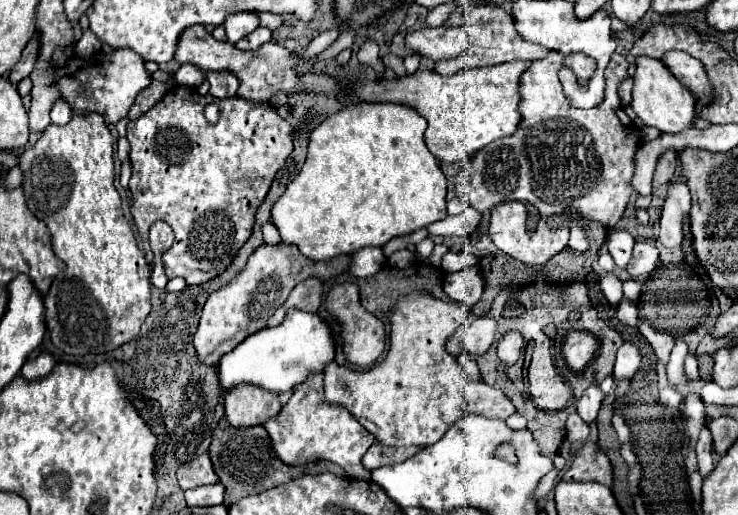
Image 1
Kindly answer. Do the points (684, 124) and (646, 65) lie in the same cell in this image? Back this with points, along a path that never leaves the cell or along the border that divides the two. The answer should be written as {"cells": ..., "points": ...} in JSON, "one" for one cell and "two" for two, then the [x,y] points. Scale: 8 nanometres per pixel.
{"cells":"one","points":[[685,118],[659,76]]}

